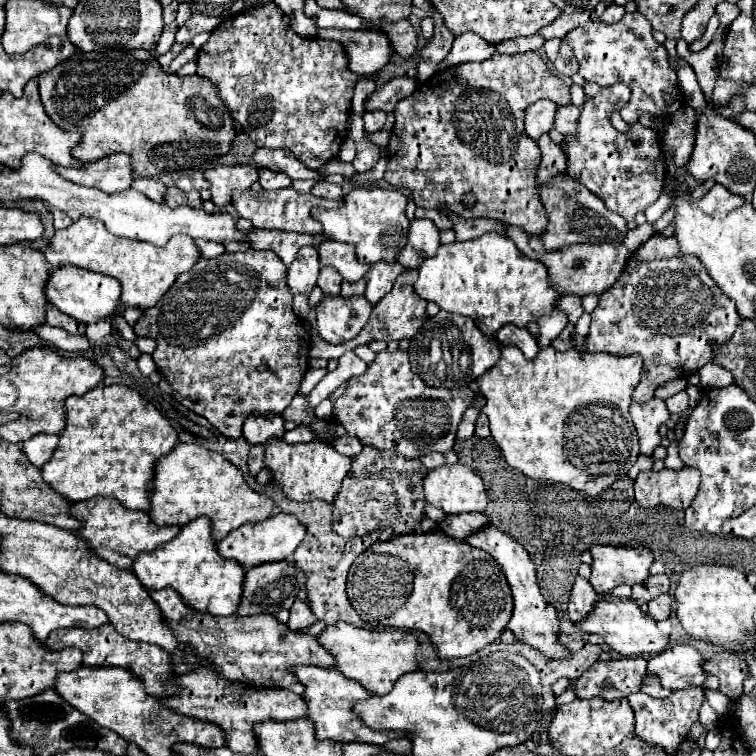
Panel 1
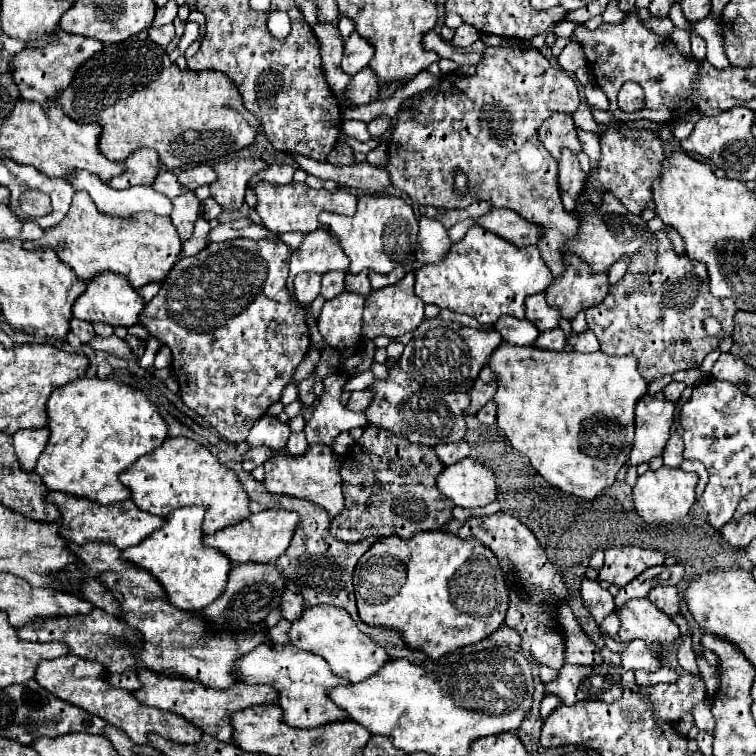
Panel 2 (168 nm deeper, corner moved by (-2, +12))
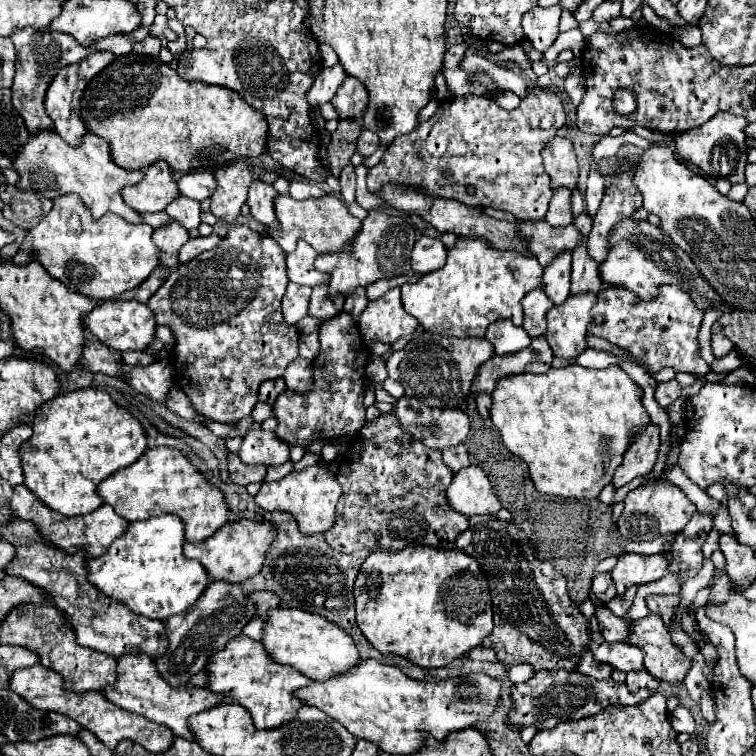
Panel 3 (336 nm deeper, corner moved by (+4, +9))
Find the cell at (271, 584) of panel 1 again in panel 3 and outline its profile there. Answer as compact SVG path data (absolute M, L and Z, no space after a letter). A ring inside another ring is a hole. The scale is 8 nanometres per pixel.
M210 583L202 597L192 605L184 615L170 617L166 621L166 635L168 635L168 653L156 659L156 667L170 685L188 683L190 677L206 667L206 661L212 653L224 649L228 641L238 637L248 625L250 619L256 617L256 603L250 601L248 593L236 583Z

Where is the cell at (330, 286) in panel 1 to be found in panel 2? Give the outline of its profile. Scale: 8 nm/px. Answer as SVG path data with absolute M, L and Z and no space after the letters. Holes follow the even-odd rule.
M328 272L322 276L322 298L332 300L344 292L344 272Z

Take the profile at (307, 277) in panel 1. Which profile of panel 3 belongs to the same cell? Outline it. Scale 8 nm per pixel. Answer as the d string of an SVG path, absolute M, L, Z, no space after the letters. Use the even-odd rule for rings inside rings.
M288 283L286 295L282 299L282 313L286 323L298 323L308 313L308 299L310 299L312 287L300 287L296 283Z

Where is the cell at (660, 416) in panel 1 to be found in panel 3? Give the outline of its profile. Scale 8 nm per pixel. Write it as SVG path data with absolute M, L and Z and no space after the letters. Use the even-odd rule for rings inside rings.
M652 421L644 431L638 431L628 447L628 453L624 453L624 459L620 467L614 473L614 487L622 487L630 483L634 477L646 475L652 471L656 457L658 457L658 447L660 447L660 435L658 435L658 425Z

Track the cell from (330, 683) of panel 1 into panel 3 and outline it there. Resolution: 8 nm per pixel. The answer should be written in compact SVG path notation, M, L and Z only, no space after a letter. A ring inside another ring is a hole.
M238 635L222 651L216 651L210 657L206 669L210 671L208 687L216 693L234 697L242 707L246 707L254 719L256 729L274 729L296 719L304 703L296 699L294 691L314 683L312 679L300 675L300 671L296 671L294 667L284 667L282 663L276 663L268 655L268 651L264 651L264 645L260 641L254 641L246 635Z

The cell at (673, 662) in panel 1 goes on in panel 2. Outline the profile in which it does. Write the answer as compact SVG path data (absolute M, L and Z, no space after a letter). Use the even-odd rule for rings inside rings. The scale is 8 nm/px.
M632 640L626 644L624 652L620 652L622 656L622 668L624 670L648 670L654 672L662 666L662 660L658 656L654 656L652 652L662 654L662 648L658 646L650 646L644 640Z

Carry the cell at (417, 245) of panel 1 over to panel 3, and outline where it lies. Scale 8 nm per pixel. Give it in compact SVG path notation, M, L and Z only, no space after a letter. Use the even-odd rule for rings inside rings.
M422 235L412 249L412 269L416 273L430 273L446 263L446 247L440 239Z

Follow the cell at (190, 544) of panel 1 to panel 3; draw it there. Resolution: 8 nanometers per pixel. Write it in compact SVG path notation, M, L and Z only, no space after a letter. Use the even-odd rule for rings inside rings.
M174 515L134 521L102 557L88 559L88 581L104 595L126 603L134 613L166 621L192 607L210 583L204 567L184 557L184 543L184 523Z

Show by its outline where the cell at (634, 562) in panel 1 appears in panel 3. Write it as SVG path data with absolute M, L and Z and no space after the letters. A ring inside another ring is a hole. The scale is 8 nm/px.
M624 553L618 557L616 567L610 571L618 595L622 595L632 585L644 585L656 581L668 573L668 559L664 553L658 555L638 555Z

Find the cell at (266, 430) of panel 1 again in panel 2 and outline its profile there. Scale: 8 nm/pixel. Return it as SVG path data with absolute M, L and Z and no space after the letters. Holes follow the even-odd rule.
M264 416L258 420L258 424L254 424L246 442L250 448L266 446L272 452L278 452L278 450L286 448L288 436L290 436L290 426L286 422Z

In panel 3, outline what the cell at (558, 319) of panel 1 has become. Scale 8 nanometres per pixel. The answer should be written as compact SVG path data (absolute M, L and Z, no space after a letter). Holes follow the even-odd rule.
M538 287L534 291L530 291L524 299L522 299L522 307L524 307L524 329L530 337L540 337L546 331L546 313L554 303L548 299L548 295Z

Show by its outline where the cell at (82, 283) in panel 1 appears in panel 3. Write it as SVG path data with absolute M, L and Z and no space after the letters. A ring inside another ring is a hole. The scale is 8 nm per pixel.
M122 299L98 303L92 313L84 315L82 321L84 321L86 329L90 329L102 343L106 343L108 347L112 347L116 351L128 351L128 349L142 351L142 349L146 349L146 345L154 339L154 329L156 329L154 315L144 303L122 301Z

